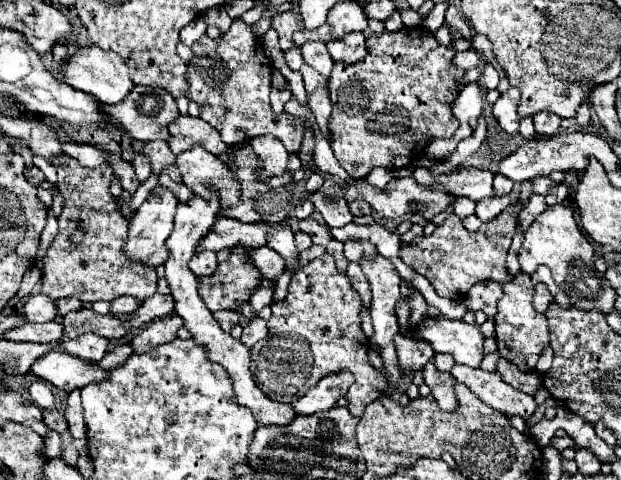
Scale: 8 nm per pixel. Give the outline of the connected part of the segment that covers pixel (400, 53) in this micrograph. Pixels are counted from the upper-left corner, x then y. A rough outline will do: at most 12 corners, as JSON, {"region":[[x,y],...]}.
{"region":[[424,26],[366,38],[328,80],[352,178],[452,138],[466,70]]}

